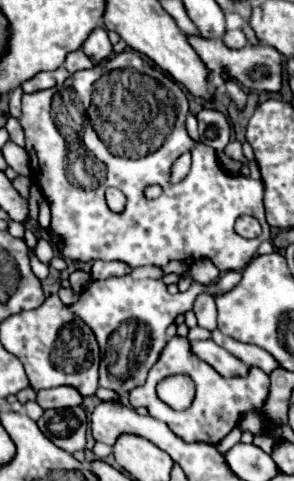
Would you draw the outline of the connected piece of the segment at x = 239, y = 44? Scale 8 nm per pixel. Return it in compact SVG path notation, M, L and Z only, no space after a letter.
M226 30L222 42L224 42L228 48L234 48L234 50L240 50L240 48L244 48L244 46L248 44L248 40L246 40L246 36L244 36L242 30Z

